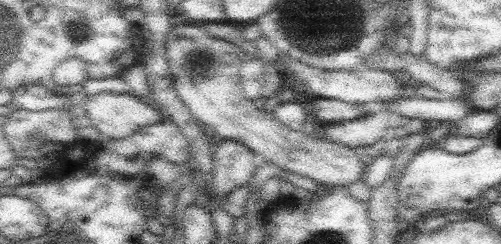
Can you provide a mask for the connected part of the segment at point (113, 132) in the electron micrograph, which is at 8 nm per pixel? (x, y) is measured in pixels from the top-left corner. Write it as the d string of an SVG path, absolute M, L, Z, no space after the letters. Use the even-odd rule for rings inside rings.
M98 94L84 104L86 120L108 140L126 140L140 132L140 128L158 124L162 110L142 102L132 94Z

